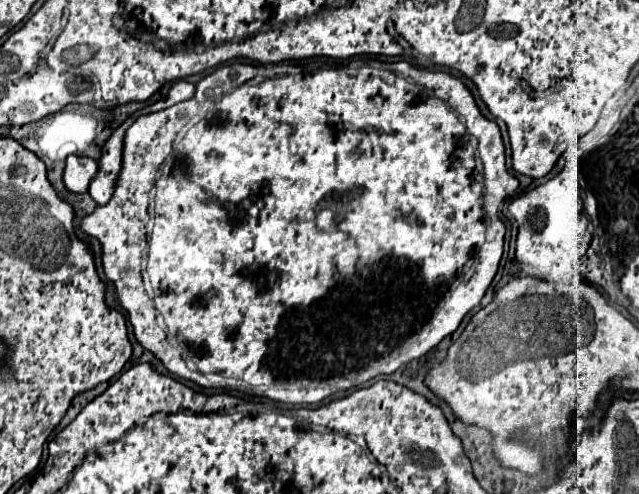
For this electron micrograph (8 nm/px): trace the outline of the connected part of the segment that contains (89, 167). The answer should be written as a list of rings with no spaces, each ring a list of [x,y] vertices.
[[[72,154],[72,156],[68,156],[68,162],[64,166],[64,174],[62,174],[64,186],[70,192],[86,192],[96,170],[98,170],[96,160]]]

